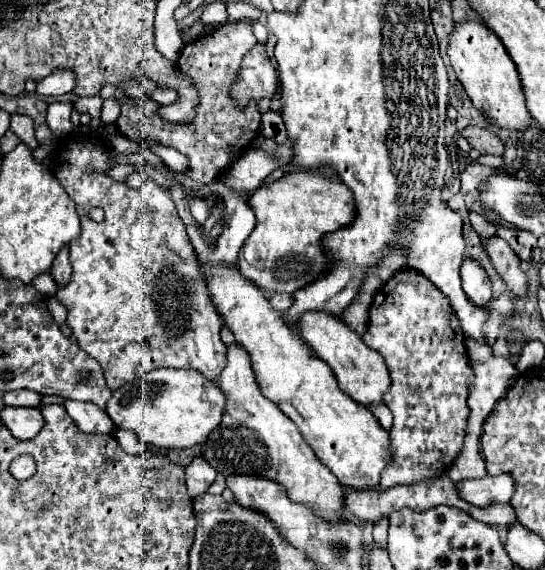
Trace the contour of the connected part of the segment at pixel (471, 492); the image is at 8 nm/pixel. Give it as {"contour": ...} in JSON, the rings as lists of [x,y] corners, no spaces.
{"contour":[[[511,474],[485,476],[477,480],[463,480],[457,484],[461,498],[471,502],[473,506],[487,508],[491,504],[509,504],[515,492],[515,480]]]}

